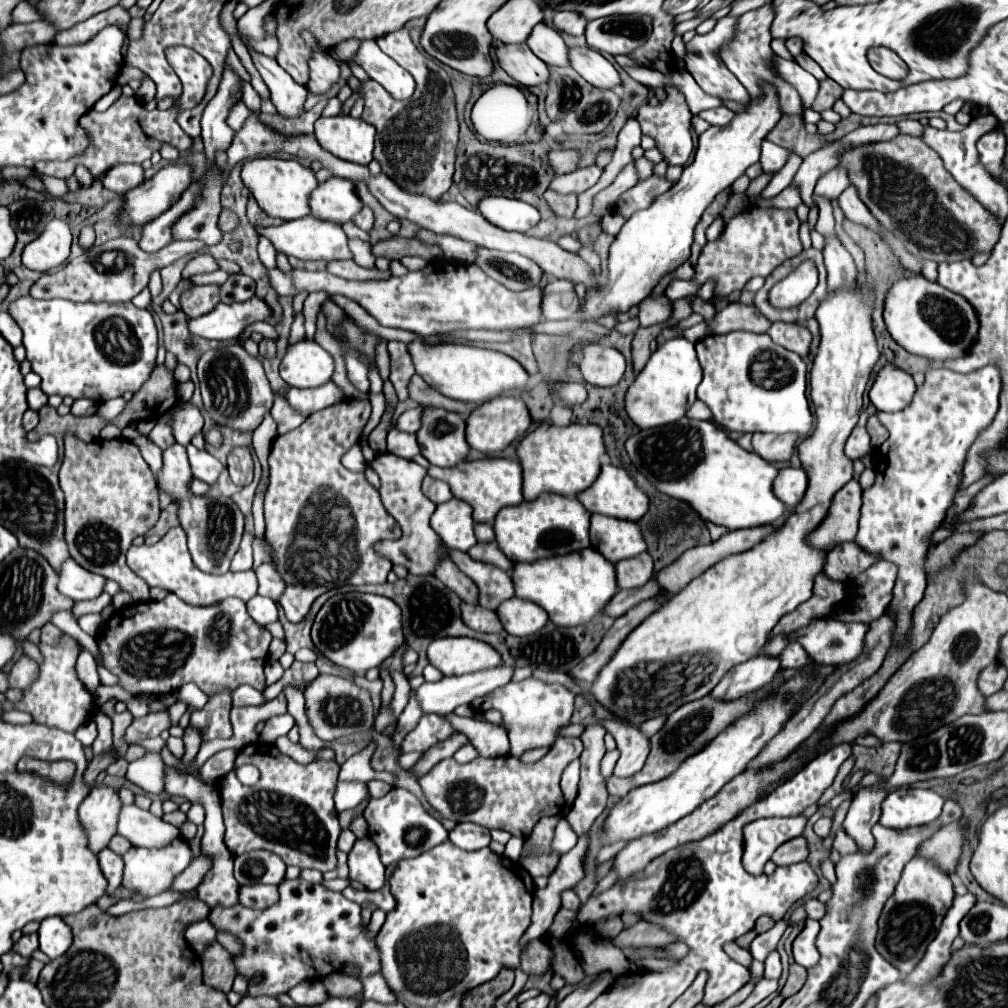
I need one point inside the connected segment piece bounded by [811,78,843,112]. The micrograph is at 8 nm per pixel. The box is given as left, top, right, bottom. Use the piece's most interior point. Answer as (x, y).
(829, 92)

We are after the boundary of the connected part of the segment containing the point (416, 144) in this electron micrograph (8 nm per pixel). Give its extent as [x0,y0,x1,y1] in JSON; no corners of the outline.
[361,28,459,200]

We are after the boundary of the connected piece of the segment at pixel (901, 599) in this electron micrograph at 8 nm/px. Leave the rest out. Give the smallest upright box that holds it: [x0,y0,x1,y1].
[855,366,1001,644]

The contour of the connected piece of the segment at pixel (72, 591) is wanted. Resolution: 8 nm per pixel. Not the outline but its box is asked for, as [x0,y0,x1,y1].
[57,560,107,602]

